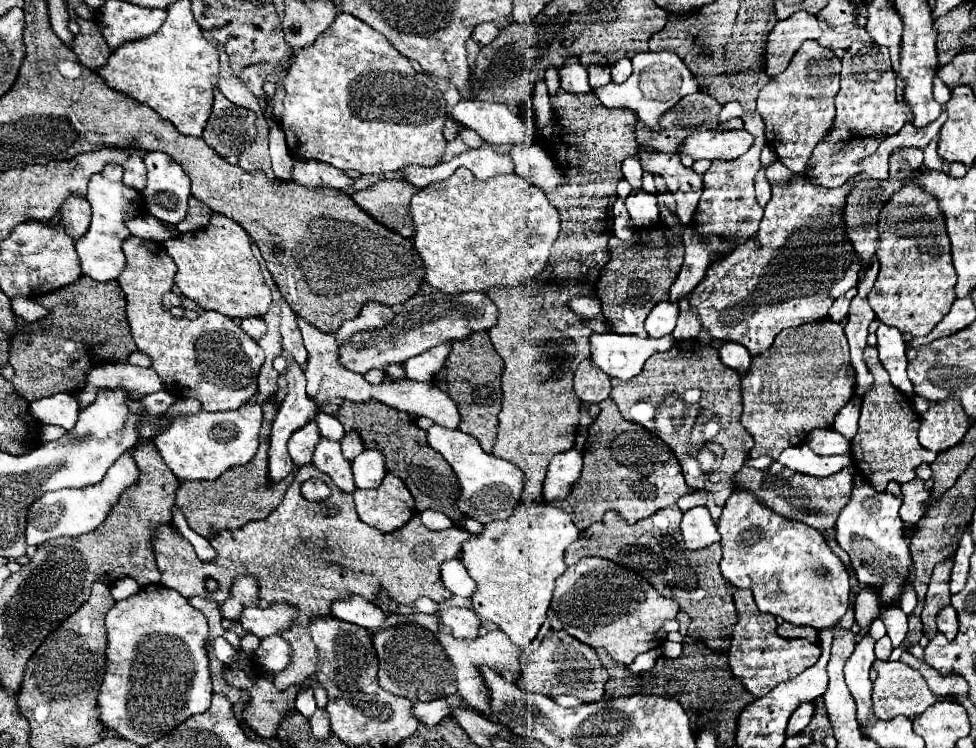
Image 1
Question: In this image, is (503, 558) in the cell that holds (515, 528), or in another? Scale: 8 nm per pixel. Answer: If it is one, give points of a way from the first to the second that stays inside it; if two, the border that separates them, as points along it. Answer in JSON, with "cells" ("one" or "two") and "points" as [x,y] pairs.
{"cells":"one","points":[[508,544]]}

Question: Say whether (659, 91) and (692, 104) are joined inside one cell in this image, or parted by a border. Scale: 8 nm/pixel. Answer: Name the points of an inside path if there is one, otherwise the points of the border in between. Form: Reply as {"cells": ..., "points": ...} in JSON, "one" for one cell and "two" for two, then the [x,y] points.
{"cells":"two","points":[[637,115],[651,129],[659,130],[658,120],[665,111],[674,107],[683,97],[700,92]]}

